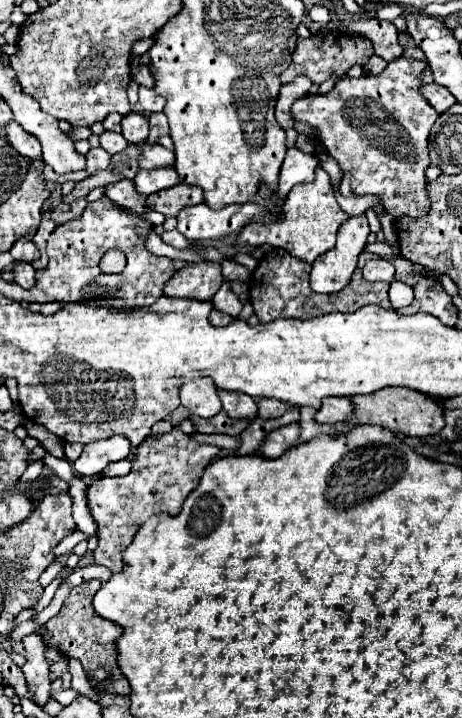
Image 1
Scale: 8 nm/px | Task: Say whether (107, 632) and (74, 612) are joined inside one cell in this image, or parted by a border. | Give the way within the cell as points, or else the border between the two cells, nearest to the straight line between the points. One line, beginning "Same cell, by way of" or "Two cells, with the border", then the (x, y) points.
Same cell, by way of (91, 621)

